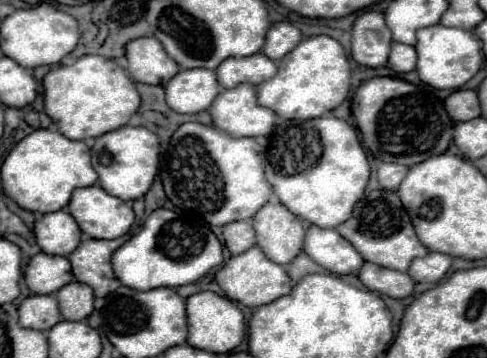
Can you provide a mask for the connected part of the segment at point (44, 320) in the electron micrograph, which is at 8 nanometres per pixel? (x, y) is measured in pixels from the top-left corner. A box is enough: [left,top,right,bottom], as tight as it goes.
[19,294,61,330]

